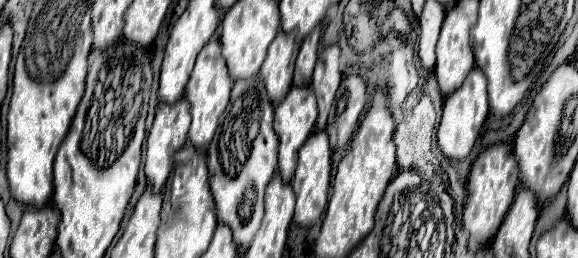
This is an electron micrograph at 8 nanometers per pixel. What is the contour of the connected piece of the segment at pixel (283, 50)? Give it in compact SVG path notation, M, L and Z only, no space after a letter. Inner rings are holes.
M278 32L278 36L268 48L268 56L260 70L268 98L274 104L284 100L286 92L292 86L296 56L298 56L298 44L294 36L286 36L286 32Z

